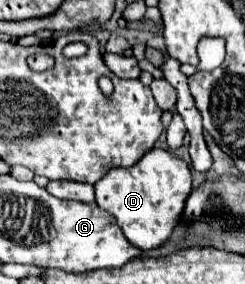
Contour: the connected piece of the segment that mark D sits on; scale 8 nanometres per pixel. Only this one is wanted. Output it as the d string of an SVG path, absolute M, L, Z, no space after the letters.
M152 149L128 169L110 169L94 187L96 203L116 217L126 239L134 247L150 251L162 247L180 223L186 199L192 191L192 177L188 165L174 153Z

